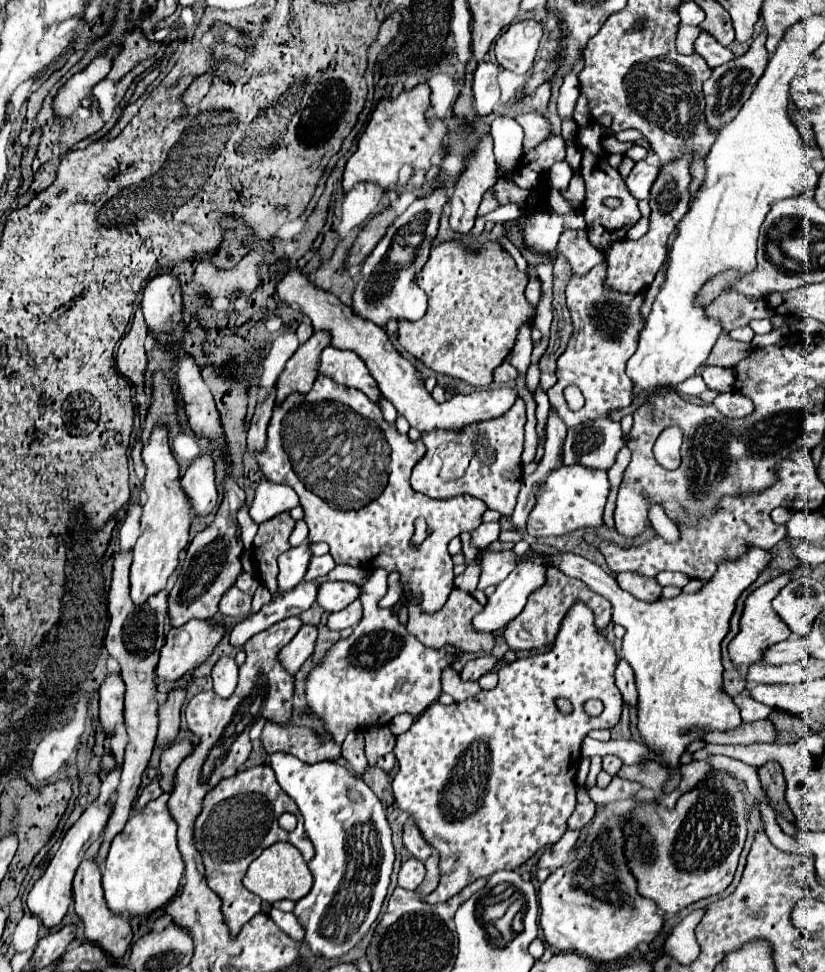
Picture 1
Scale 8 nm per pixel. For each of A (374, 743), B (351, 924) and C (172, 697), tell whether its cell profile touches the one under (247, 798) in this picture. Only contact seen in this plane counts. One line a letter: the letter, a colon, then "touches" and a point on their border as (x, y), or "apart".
A: apart
B: touches (298, 810)
C: apart

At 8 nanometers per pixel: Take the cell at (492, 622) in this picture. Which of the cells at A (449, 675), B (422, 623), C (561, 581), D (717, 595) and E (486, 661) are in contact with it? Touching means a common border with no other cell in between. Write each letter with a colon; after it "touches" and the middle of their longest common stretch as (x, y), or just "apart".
A: apart
B: touches (474, 628)
C: touches (527, 598)
D: touches (543, 559)
E: apart

